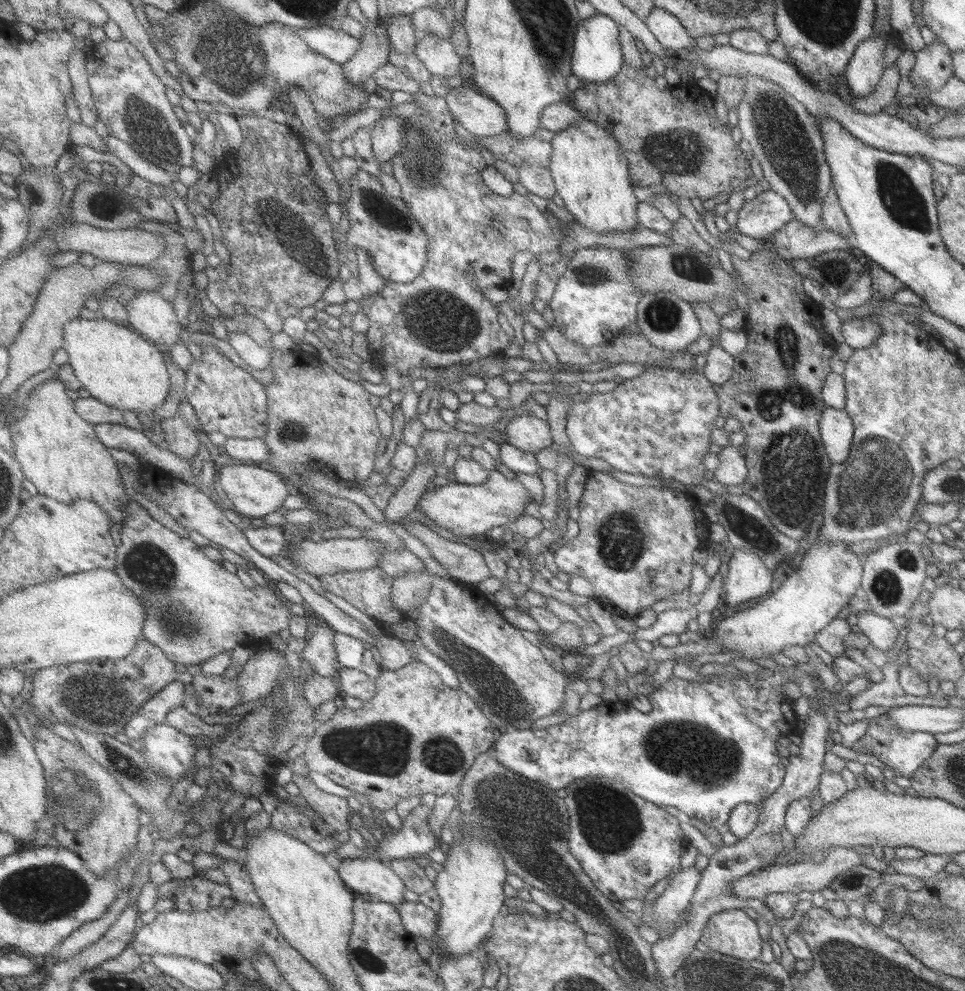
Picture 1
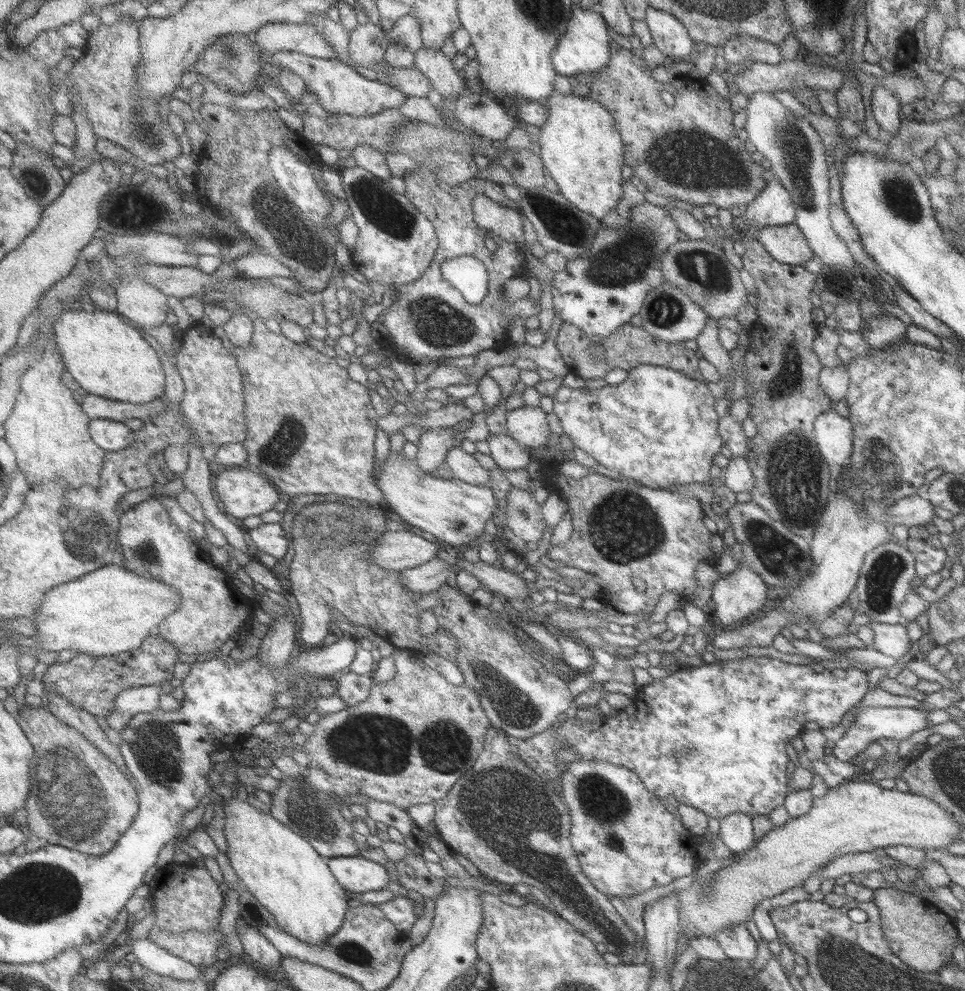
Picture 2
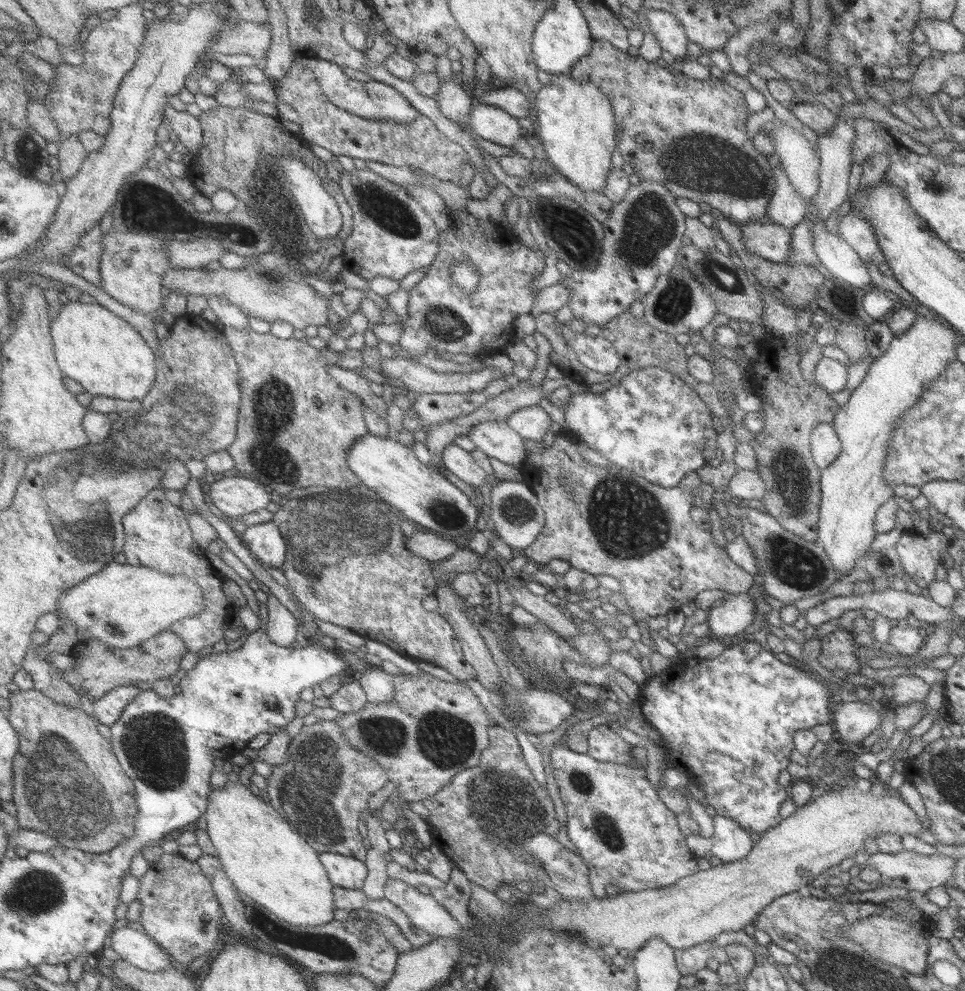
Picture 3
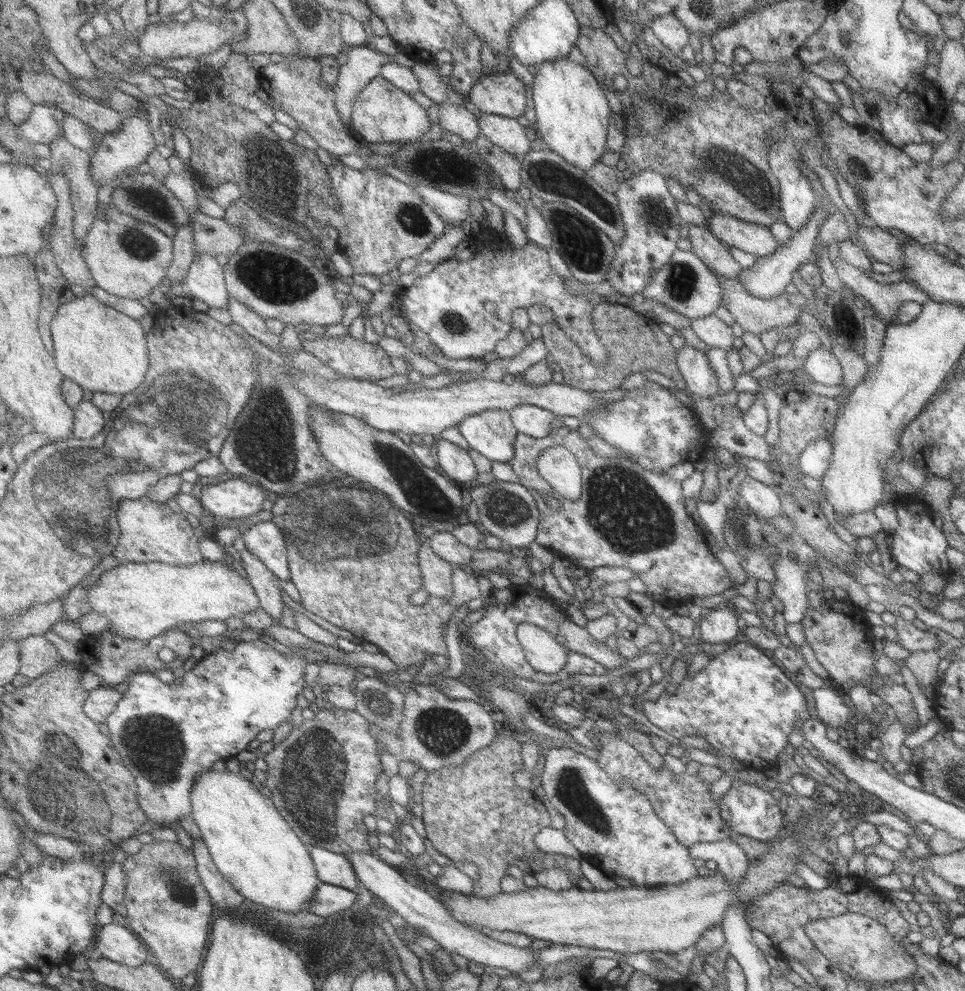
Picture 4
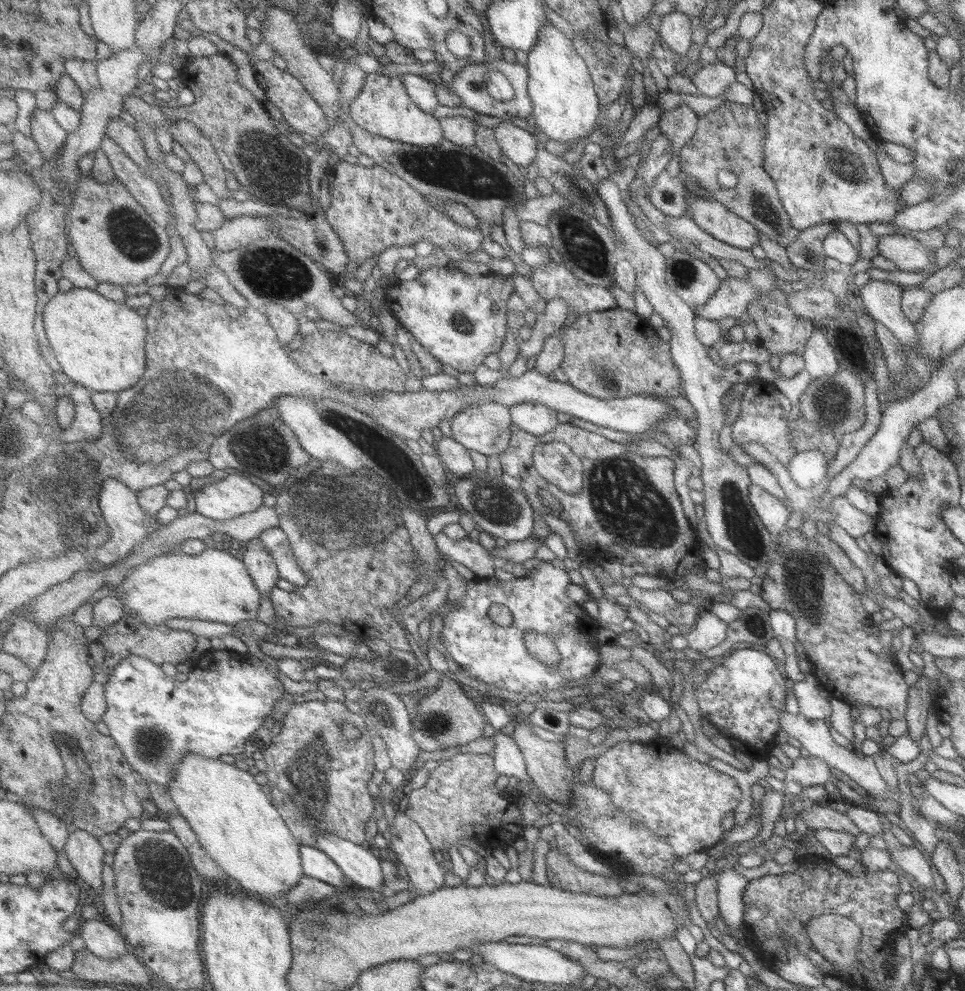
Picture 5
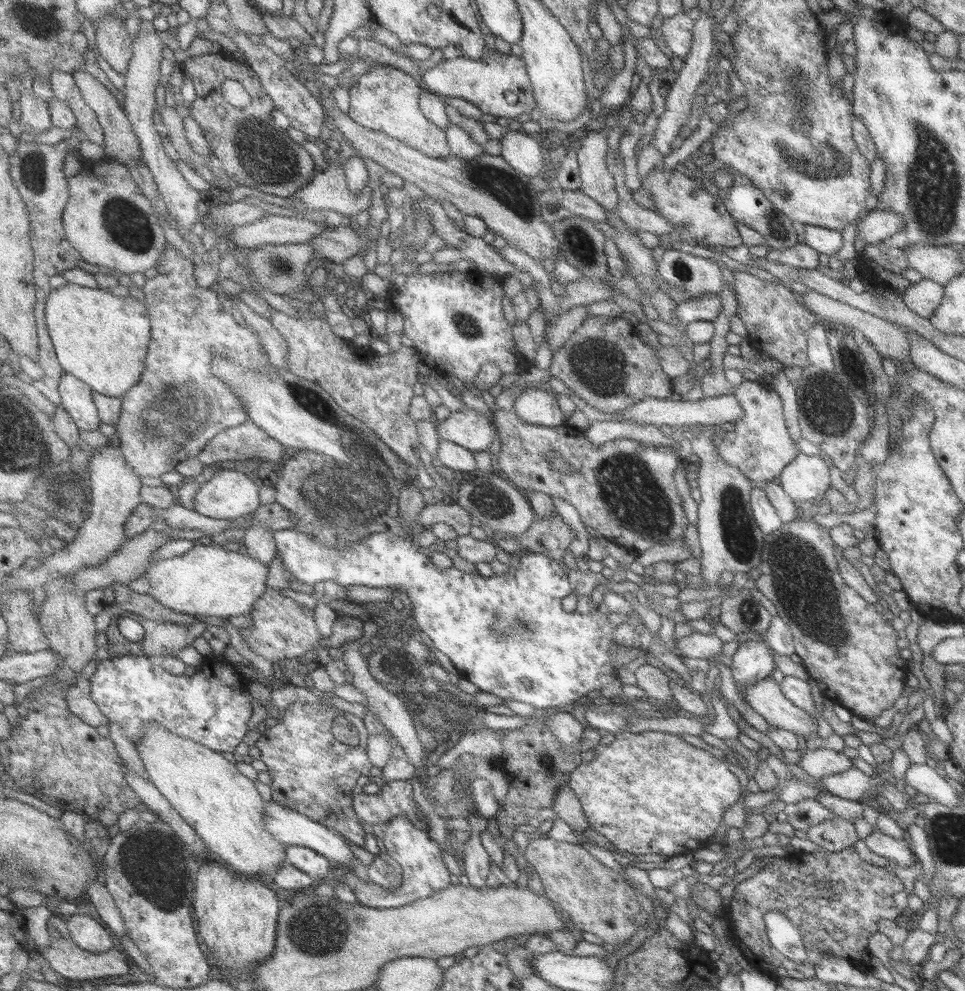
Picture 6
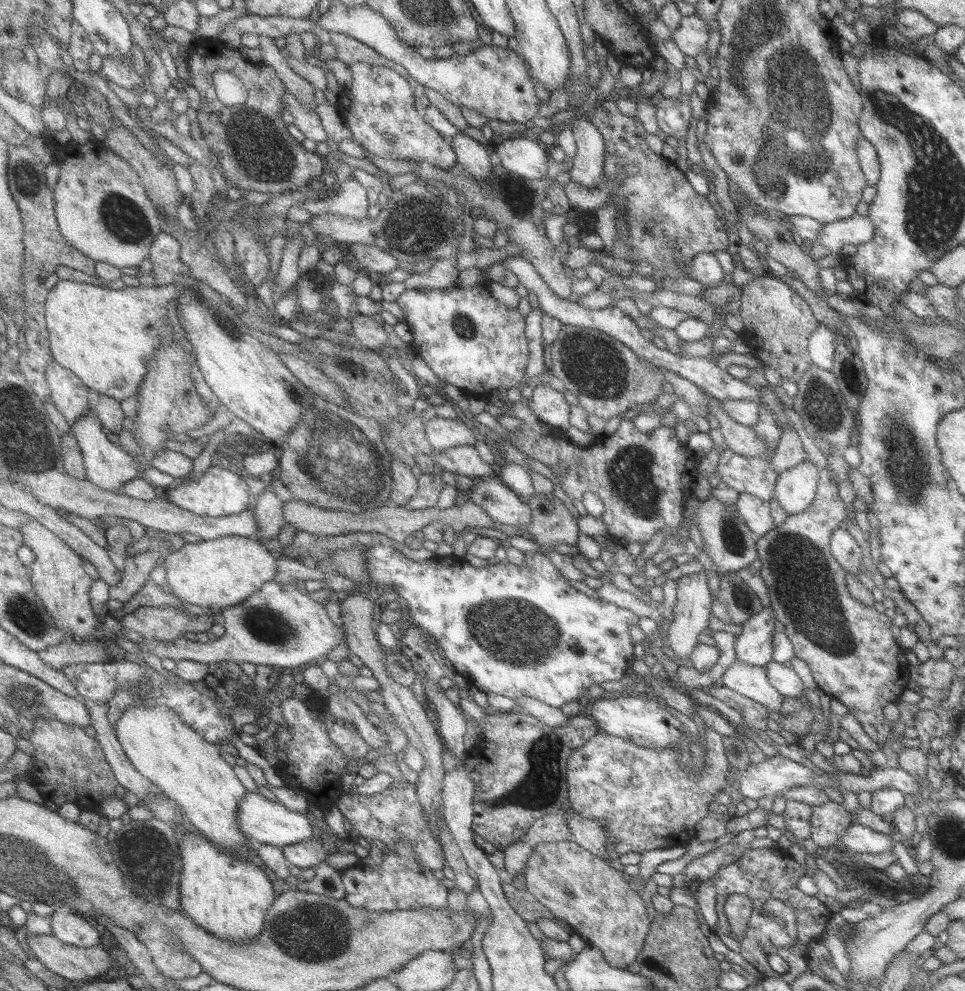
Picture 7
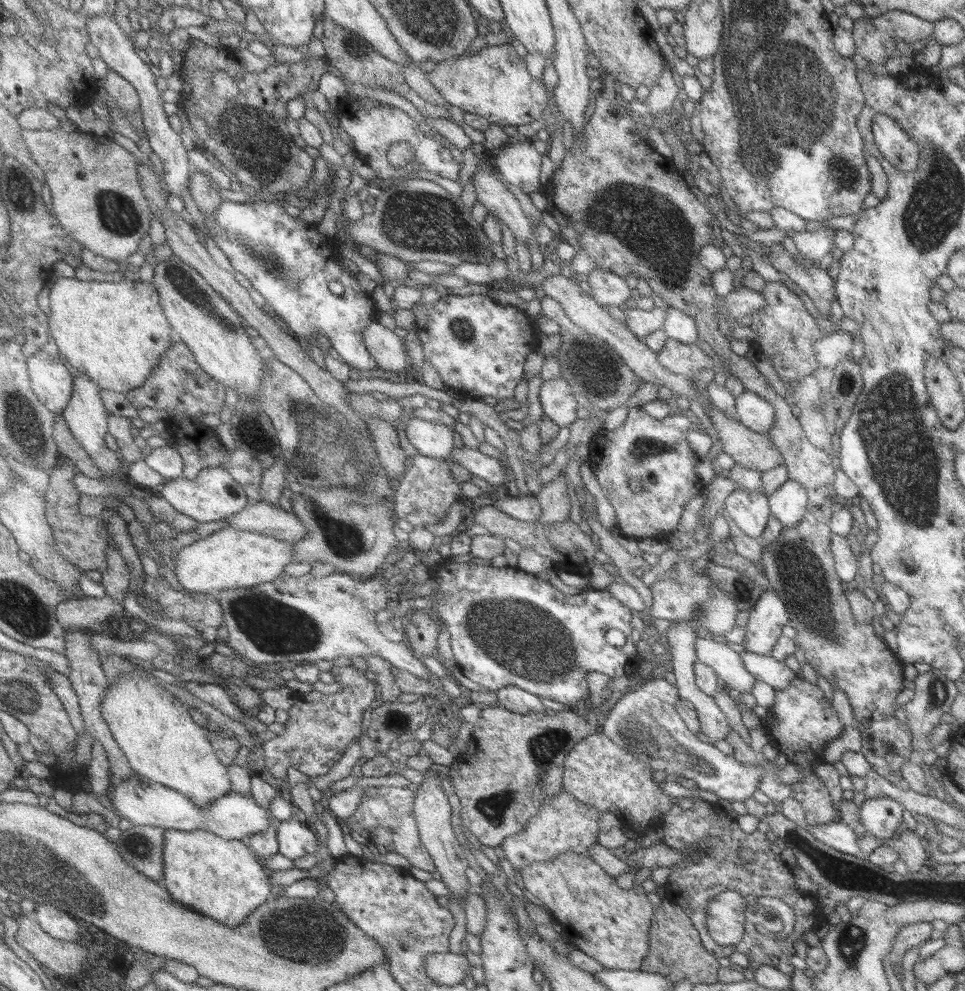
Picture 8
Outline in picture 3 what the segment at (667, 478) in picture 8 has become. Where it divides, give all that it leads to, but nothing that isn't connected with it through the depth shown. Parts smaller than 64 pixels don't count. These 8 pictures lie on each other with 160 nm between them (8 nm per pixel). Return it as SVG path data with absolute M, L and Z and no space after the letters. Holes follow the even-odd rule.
M556 437L551 446L545 449L545 446L539 442L533 442L531 440L525 440L527 445L526 460L523 464L524 469L524 483L529 484L529 488L533 490L539 502L545 511L546 525L543 527L541 534L537 537L537 540L533 542L531 546L524 549L524 554L533 564L537 564L539 567L546 568L547 564L555 558L559 560L566 560L571 564L573 568L578 568L579 570L584 570L588 574L607 574L611 578L615 578L620 584L620 594L625 598L625 606L629 608L629 616L634 618L634 620L645 620L649 618L655 618L655 616L666 615L671 609L678 609L683 605L691 603L695 595L698 592L703 592L704 590L722 590L725 594L737 594L747 591L749 586L754 582L753 576L747 574L744 570L741 570L728 556L727 553L721 547L718 547L709 531L705 531L689 517L689 510L693 504L693 489L701 487L702 483L699 481L698 476L694 472L687 473L681 481L677 483L676 486L670 488L664 488L656 486L656 484L649 483L648 480L637 476L636 474L631 474L628 470L621 470L616 466L604 463L603 466L593 466L590 462L585 460L583 454L581 454L580 447L578 444L571 442L571 440L565 437ZM562 478L568 478L571 483L573 483L573 490L567 490L565 484L561 482ZM643 514L643 516L641 516ZM671 580L677 580L679 582L679 588L671 587Z

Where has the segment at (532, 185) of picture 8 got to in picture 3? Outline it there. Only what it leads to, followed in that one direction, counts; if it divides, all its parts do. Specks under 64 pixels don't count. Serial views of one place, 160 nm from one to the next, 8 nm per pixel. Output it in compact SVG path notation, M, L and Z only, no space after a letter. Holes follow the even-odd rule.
M479 101L472 106L468 124L477 136L510 148L525 132L508 111Z

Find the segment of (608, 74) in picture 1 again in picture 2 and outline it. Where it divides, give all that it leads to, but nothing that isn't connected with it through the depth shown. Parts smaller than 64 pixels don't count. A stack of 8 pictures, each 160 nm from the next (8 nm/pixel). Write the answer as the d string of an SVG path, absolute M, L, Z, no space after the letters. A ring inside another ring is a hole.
M577 5L567 32L562 36L556 51L552 54L552 61L557 72L568 78L578 74L601 72L608 64L611 49L608 29L597 8L588 7L585 9Z

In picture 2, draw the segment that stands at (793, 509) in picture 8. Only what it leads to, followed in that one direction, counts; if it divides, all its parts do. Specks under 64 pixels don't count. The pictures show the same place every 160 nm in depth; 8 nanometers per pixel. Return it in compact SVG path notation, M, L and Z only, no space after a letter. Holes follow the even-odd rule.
M829 408L815 417L812 431L818 454L829 469L849 464L852 426L848 418Z

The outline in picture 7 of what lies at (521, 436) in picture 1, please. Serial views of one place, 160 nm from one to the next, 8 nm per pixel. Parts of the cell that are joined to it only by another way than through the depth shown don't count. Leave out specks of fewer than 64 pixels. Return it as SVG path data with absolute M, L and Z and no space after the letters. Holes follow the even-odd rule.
M534 383L529 407L544 422L565 432L571 416L571 404L567 403L563 392Z

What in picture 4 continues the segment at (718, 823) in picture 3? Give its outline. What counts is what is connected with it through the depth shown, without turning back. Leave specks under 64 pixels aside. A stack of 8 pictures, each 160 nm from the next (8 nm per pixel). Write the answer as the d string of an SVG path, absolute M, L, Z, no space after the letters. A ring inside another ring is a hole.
M729 837L719 842L693 844L688 848L688 855L692 859L715 862L717 872L733 884L740 881L748 865L741 847L729 840Z

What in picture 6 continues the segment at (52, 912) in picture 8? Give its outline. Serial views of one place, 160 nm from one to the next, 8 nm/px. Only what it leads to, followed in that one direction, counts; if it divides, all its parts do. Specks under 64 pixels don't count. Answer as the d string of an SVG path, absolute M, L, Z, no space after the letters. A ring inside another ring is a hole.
M71 915L66 917L66 923L69 927L71 938L81 947L95 954L109 952L113 950L116 939L113 932L105 928L105 924L99 924L99 921L87 915Z

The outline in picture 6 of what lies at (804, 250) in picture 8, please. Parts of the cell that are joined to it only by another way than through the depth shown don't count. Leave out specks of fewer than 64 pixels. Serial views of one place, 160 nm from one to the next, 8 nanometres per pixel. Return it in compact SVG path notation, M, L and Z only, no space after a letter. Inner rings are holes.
M871 211L860 219L855 226L855 240L862 240L863 244L873 245L903 231L905 224L893 212Z

